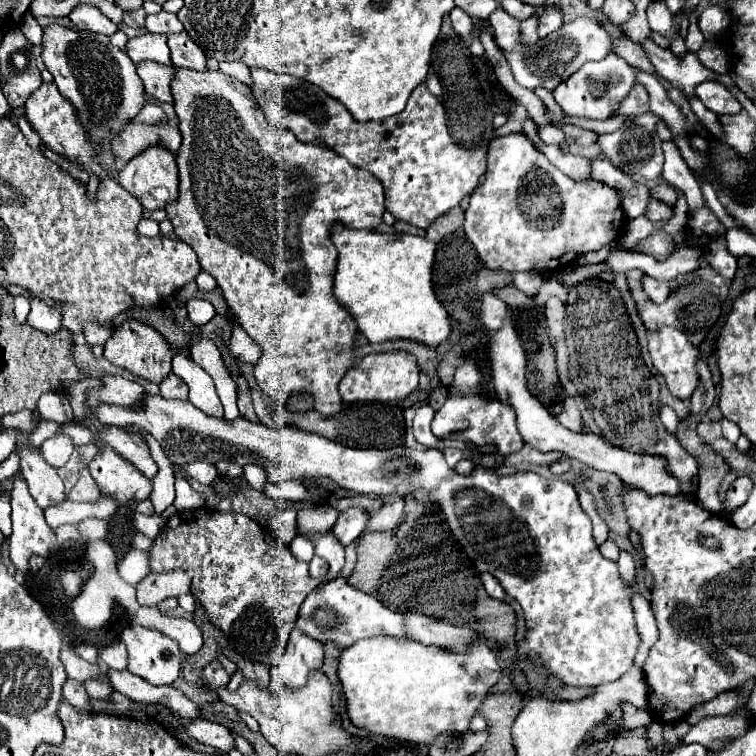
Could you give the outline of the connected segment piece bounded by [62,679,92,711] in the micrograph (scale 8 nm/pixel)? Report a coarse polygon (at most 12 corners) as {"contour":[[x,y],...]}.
{"contour":[[66,679],[62,693],[74,707],[92,711],[84,687]]}

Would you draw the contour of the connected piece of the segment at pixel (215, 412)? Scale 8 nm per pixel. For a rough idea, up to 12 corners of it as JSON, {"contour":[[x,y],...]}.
{"contour":[[176,353],[172,373],[190,387],[188,401],[224,417],[212,377],[194,359]]}

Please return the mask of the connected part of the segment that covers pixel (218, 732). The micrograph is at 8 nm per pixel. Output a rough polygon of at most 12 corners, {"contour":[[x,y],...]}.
{"contour":[[186,721],[186,731],[222,753],[236,749],[234,733],[210,721]]}

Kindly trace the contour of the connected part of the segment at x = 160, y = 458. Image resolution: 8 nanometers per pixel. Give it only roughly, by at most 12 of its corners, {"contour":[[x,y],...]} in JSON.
{"contour":[[146,431],[158,475],[150,499],[160,515],[174,501],[174,471],[160,445]]}

